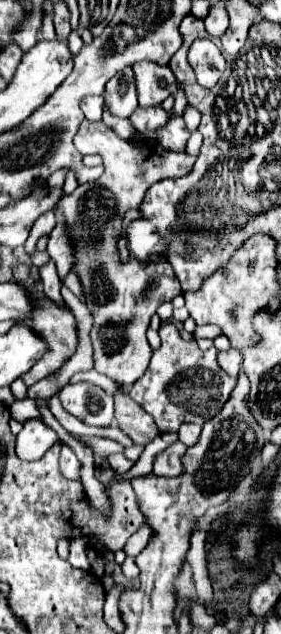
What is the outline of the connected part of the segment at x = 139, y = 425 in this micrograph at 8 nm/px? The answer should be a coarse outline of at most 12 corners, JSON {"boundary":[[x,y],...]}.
{"boundary":[[123,388],[115,394],[117,426],[135,444],[159,436],[153,418]]}

